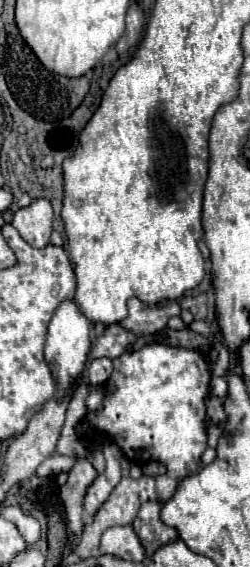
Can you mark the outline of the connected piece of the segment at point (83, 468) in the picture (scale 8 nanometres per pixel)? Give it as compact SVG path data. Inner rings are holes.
M78 460L68 472L68 482L60 486L60 500L64 504L67 516L67 529L74 534L74 544L78 544L82 534L82 506L88 486L96 480L98 472L88 460Z

